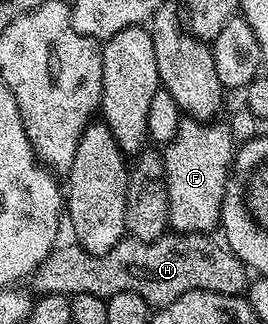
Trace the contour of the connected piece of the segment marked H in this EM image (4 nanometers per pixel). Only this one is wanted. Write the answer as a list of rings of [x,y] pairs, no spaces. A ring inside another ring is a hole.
[[[202,233],[166,235],[151,243],[123,239],[102,257],[91,255],[76,243],[58,244],[33,270],[31,289],[37,295],[90,293],[106,299],[131,291],[135,295],[143,295],[151,307],[175,303],[175,299],[187,295],[187,291],[244,294],[251,280],[245,262],[224,244],[216,245],[209,240],[213,239]]]

